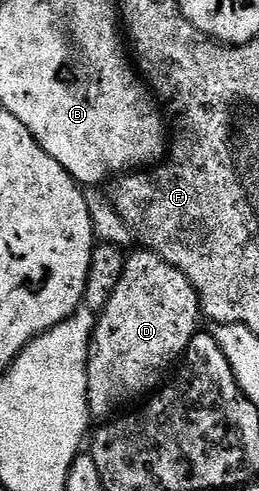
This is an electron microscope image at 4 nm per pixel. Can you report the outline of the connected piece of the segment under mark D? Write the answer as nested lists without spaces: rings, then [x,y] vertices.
[[[138,249],[135,255],[127,254],[123,276],[113,290],[112,297],[108,298],[107,305],[97,316],[94,335],[90,339],[90,356],[86,366],[88,373],[86,396],[90,402],[91,416],[98,421],[105,420],[117,412],[114,411],[117,407],[122,407],[133,399],[141,400],[159,390],[164,380],[171,374],[172,368],[185,355],[192,337],[199,334],[198,319],[200,320],[198,294],[188,281],[188,277],[180,273],[180,269],[161,259],[155,251]]]

